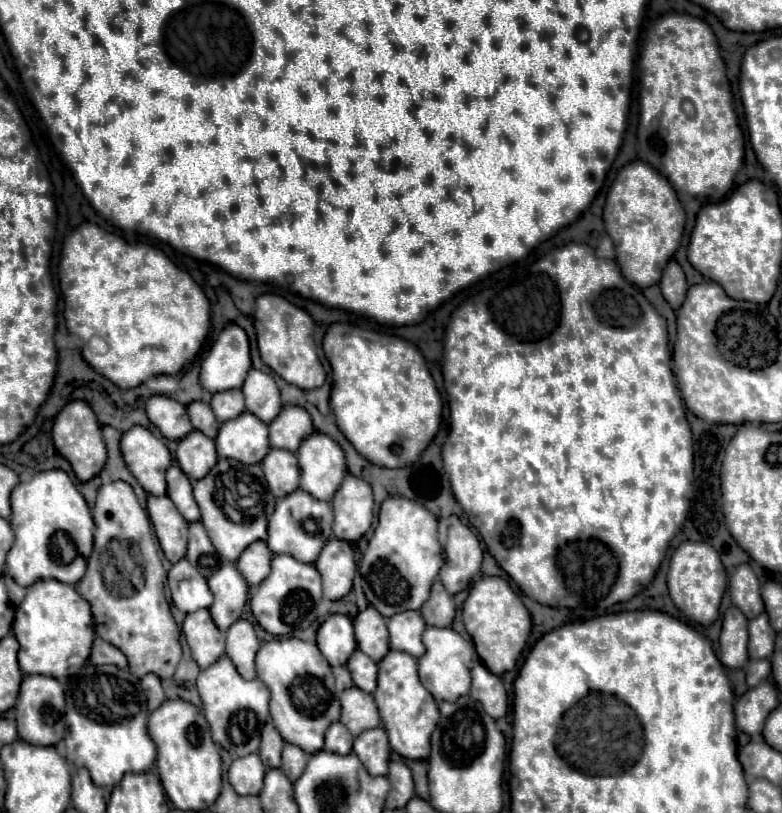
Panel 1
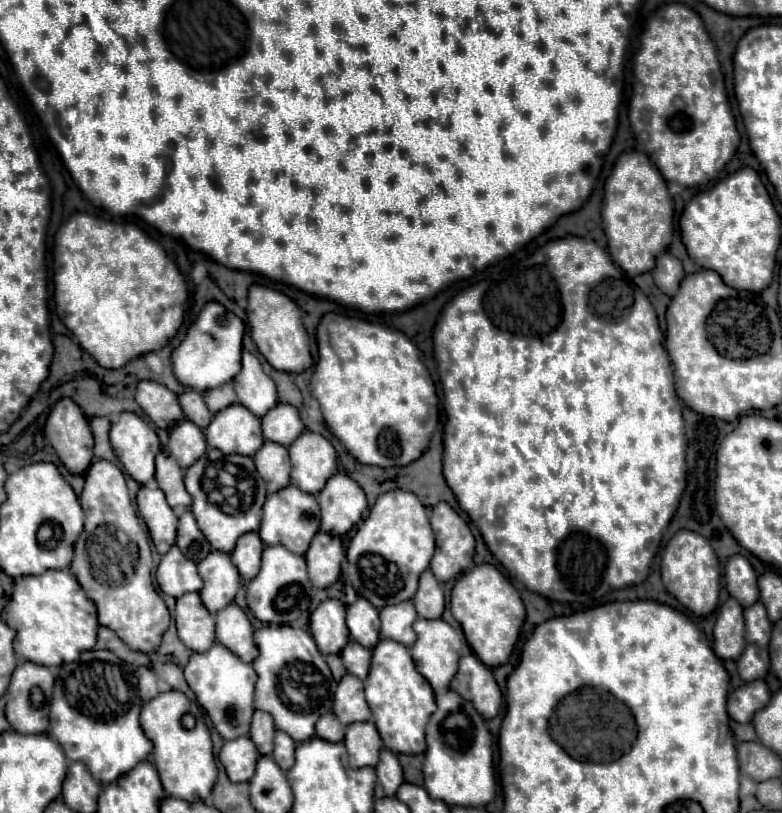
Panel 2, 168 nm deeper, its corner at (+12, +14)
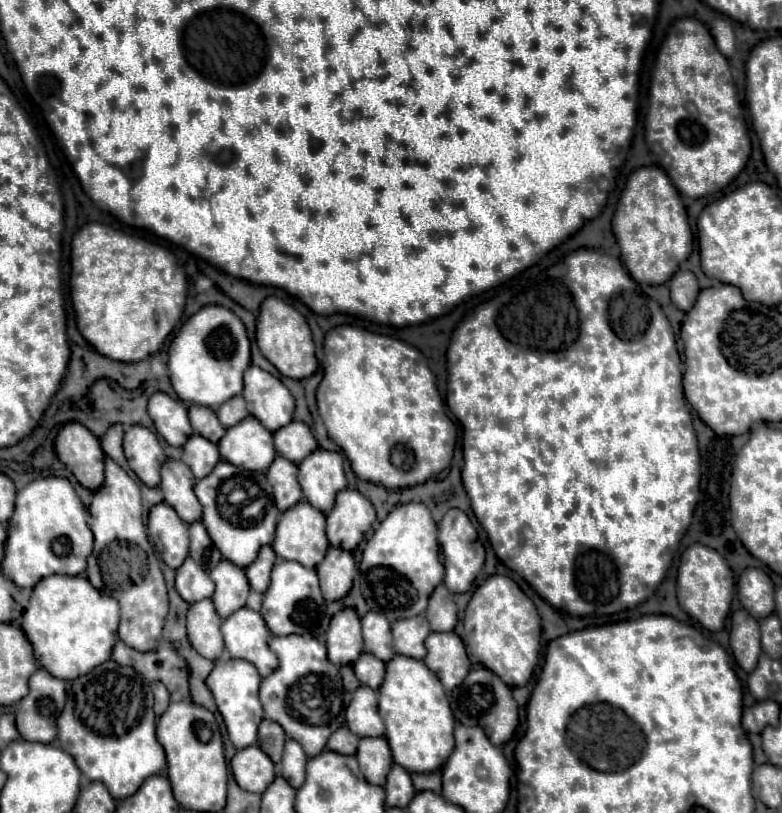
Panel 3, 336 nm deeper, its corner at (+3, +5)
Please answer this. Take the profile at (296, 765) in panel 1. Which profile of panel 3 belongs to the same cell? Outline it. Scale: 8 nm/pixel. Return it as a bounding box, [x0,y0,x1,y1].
[280,739,308,789]

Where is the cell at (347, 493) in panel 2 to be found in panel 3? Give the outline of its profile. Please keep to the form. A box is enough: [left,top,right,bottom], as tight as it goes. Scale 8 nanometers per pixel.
[326,489,376,551]

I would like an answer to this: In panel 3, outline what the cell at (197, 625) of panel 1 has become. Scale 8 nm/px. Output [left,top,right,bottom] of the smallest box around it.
[188,599,224,659]

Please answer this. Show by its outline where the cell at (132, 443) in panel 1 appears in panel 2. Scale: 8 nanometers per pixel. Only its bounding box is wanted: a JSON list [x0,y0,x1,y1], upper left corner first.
[111,412,161,486]

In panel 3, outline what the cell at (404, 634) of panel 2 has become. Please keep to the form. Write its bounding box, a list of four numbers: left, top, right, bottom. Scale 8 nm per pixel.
[392,615,430,659]

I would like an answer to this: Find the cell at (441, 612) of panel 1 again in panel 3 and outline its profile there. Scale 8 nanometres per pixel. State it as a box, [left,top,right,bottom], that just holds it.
[426,583,458,631]

